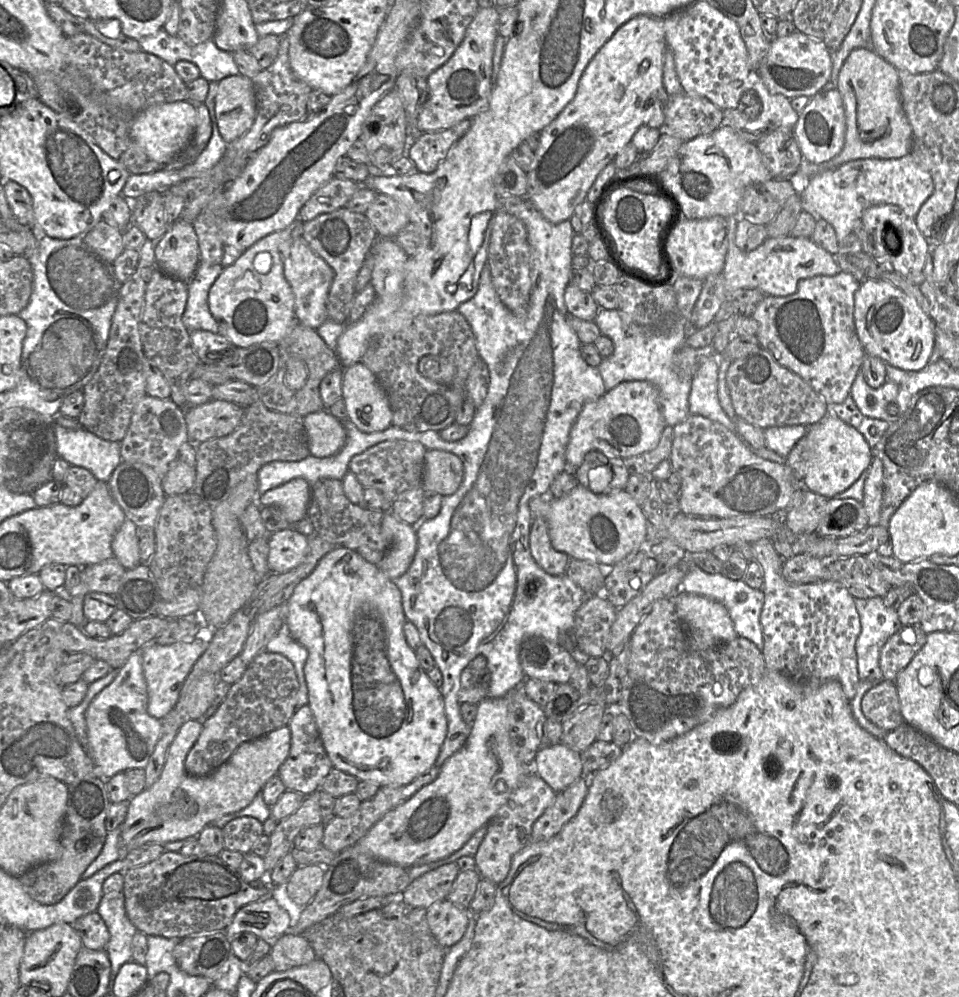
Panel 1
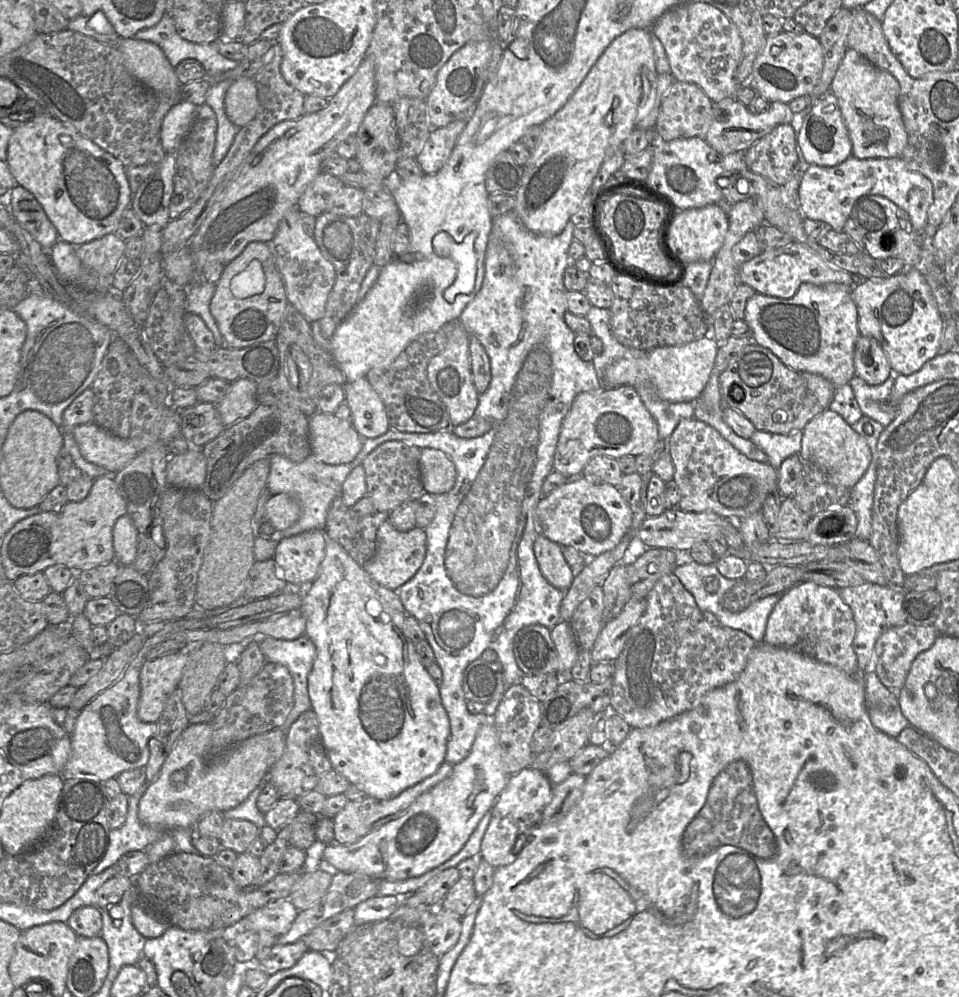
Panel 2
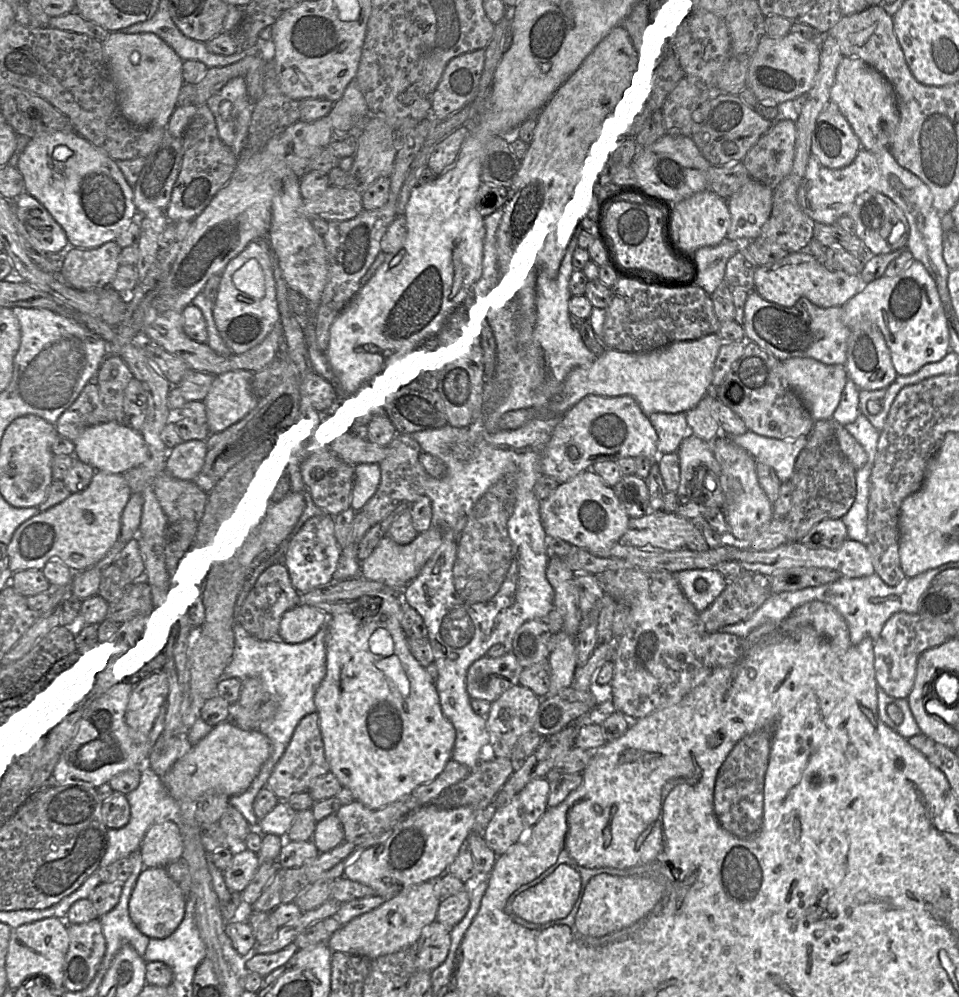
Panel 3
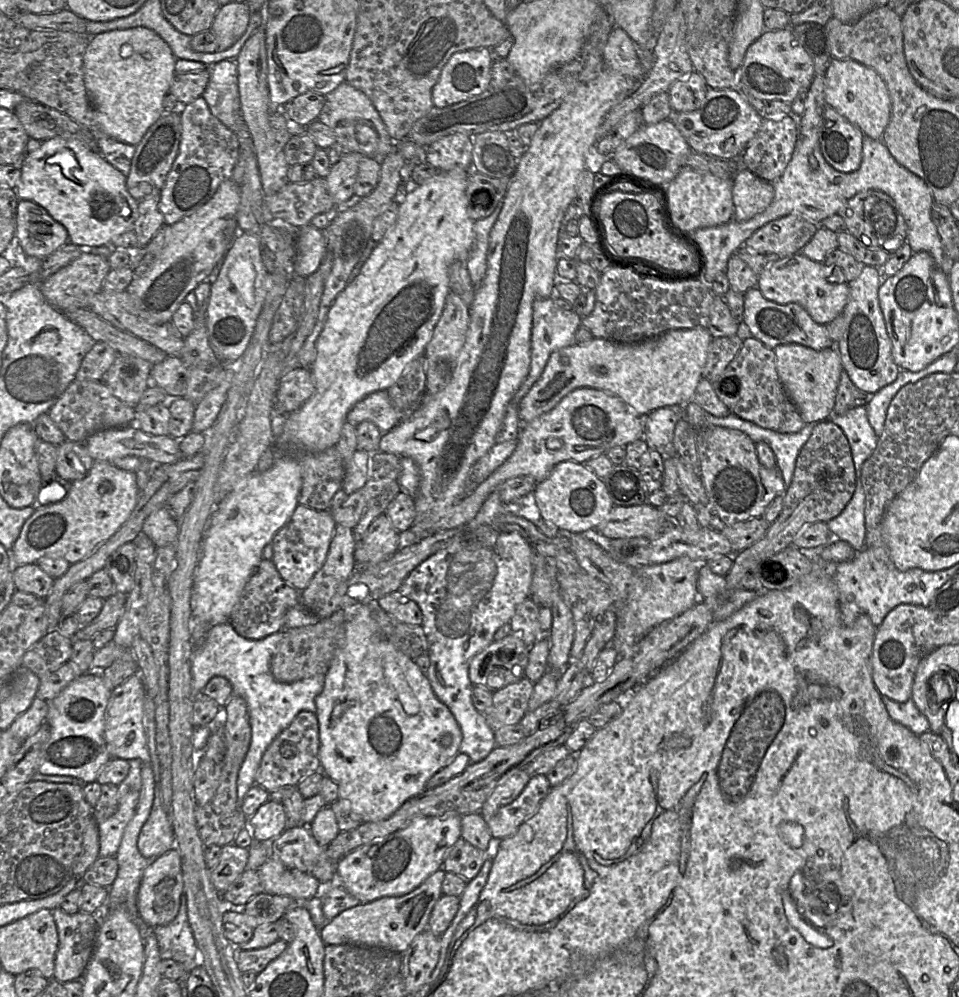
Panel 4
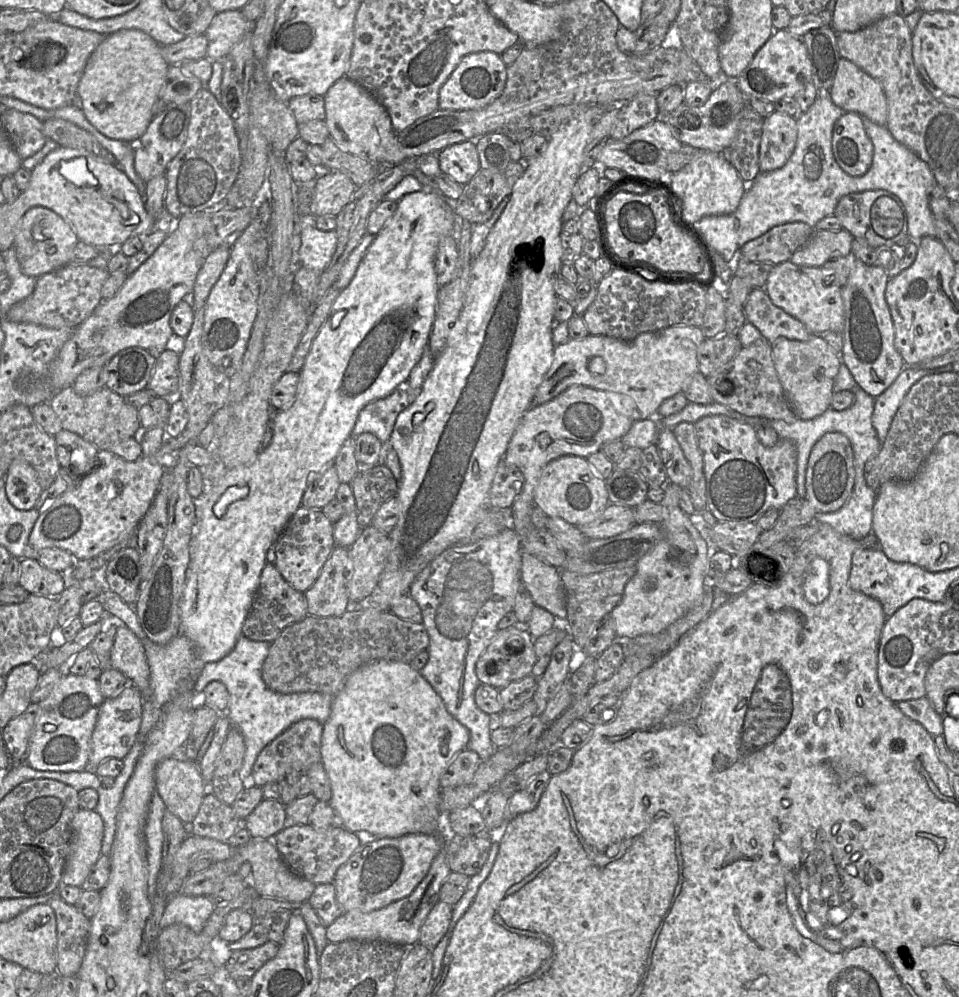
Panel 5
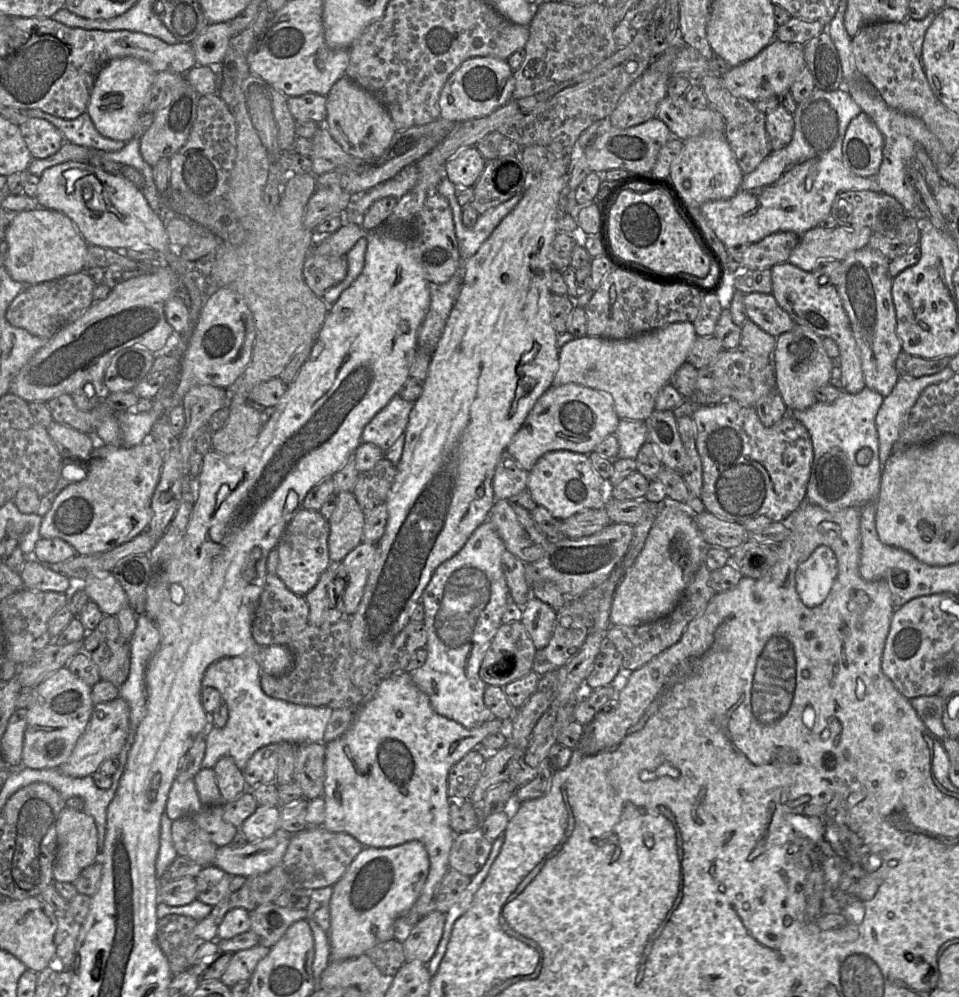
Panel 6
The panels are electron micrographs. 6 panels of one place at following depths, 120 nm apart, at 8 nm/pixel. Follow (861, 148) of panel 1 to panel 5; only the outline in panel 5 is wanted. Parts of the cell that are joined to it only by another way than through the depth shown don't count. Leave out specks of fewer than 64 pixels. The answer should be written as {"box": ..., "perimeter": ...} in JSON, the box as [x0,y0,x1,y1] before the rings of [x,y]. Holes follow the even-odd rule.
{"box":[828,58,887,124],"perimeter":[[[840,58],[834,82],[828,92],[832,102],[845,112],[854,112],[875,124],[887,123],[887,101],[881,85],[853,62]]]}

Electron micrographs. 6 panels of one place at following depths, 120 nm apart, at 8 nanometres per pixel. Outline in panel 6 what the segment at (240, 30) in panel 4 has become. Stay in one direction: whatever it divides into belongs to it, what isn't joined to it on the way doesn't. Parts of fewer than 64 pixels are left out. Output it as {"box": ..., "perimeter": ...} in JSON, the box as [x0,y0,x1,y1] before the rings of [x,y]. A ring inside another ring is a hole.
{"box":[190,22,233,65],"perimeter":[[[230,22],[209,24],[199,36],[190,42],[197,65],[222,64],[233,37]]]}

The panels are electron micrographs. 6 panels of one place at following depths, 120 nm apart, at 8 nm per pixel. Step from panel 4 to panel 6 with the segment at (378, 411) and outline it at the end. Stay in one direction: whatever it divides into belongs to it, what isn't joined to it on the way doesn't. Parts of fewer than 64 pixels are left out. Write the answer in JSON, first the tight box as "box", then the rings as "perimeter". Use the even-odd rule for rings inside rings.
{"box":[361,396,414,452],"perimeter":[[[394,396],[364,427],[361,440],[380,447],[384,452],[405,432],[414,403]]]}

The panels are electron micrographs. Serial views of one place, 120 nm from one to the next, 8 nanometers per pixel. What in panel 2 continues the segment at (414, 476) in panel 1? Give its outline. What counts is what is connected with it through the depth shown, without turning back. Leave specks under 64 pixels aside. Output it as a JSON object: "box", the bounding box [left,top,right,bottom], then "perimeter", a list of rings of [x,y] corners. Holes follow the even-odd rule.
{"box":[362,440,424,513],"perimeter":[[[388,440],[377,446],[362,461],[367,493],[375,512],[389,513],[406,502],[416,502],[424,493],[420,472],[421,449],[399,440]]]}

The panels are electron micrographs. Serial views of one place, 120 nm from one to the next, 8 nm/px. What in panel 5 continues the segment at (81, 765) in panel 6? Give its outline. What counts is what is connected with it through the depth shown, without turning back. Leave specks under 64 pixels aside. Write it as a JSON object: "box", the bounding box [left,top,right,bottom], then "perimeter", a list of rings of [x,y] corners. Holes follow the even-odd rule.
{"box":[89,684,143,768],"perimeter":[[[133,684],[127,685],[118,696],[105,699],[99,708],[98,718],[91,739],[89,768],[116,758],[123,760],[134,745],[142,721],[143,697]]]}

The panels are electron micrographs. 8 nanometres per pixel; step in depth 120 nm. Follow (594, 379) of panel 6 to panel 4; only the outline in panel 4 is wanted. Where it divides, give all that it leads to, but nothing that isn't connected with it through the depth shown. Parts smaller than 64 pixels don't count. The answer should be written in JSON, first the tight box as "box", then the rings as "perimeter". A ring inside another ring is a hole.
{"box":[519,327,713,423],"perimeter":[[[696,327],[668,330],[637,343],[593,338],[586,345],[575,344],[556,350],[550,355],[540,378],[519,402],[520,423],[528,423],[549,412],[576,388],[611,392],[639,416],[646,416],[658,408],[688,403],[703,378],[713,339],[707,327]]]}

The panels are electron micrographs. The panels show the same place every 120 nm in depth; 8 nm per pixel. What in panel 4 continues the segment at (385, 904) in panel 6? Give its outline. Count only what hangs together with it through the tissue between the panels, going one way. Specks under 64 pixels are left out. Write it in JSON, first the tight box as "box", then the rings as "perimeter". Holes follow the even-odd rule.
{"box":[336,816,461,903],"perimeter":[[[461,816],[418,818],[405,827],[349,852],[336,864],[336,879],[360,903],[403,896],[443,866],[449,849],[461,838]]]}

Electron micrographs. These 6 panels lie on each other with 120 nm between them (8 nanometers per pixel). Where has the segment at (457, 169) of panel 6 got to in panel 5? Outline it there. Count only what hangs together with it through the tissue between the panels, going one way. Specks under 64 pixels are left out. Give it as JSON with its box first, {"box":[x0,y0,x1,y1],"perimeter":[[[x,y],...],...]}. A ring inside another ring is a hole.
{"box":[437,141,481,185],"perimeter":[[[475,141],[450,145],[437,156],[441,172],[460,185],[466,185],[481,169]]]}

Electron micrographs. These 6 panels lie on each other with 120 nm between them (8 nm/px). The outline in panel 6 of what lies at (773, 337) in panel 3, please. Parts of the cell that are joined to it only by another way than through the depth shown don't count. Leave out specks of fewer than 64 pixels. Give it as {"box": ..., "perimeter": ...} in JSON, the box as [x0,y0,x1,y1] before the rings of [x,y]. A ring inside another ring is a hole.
{"box":[743,294,796,338],"perimeter":[[[744,294],[743,301],[748,319],[776,338],[784,332],[791,331],[796,325],[772,294]]]}

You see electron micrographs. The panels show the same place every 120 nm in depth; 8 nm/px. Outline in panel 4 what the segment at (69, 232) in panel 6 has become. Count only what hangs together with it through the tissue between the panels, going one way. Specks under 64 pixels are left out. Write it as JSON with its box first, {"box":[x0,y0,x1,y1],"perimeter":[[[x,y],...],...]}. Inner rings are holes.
{"box":[15,201,69,260],"perimeter":[[[18,201],[15,224],[16,244],[28,256],[44,260],[69,242],[65,227],[35,202]]]}

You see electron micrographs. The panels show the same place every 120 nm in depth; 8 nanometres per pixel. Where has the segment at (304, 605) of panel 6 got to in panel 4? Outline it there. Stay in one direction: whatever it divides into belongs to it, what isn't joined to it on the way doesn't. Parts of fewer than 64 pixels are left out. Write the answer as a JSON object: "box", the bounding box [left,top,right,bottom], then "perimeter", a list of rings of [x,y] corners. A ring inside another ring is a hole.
{"box":[229,559,300,639],"perimeter":[[[262,559],[243,589],[229,621],[240,636],[247,639],[262,639],[283,630],[286,612],[300,602],[300,591],[282,579],[273,561]]]}

